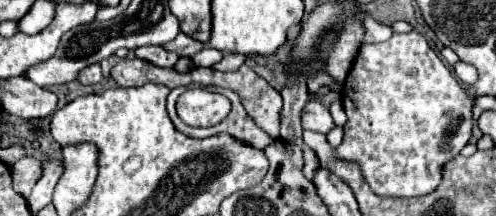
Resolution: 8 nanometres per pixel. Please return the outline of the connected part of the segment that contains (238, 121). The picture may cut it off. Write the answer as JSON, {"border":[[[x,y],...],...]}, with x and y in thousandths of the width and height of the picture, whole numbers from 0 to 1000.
{"border":[[[367,407],[343,417],[343,435],[339,435],[339,537],[351,565],[355,602],[367,611],[367,620],[375,620],[375,630],[383,630],[383,639],[423,639],[423,630],[440,630],[440,620],[460,620],[460,630],[468,630],[468,639],[476,639],[476,648],[484,648],[484,657],[492,657],[492,667],[500,667],[508,685],[520,685],[520,694],[536,685],[536,667],[552,657],[552,639],[544,639],[544,630],[536,630],[536,611],[520,602],[516,574],[504,556],[504,537],[496,537],[496,519],[492,519],[492,500],[488,500],[476,426],[452,417],[452,407],[440,407],[440,426],[464,463],[464,481],[468,481],[464,528],[440,583],[387,593],[387,583],[375,583],[359,546],[355,500],[351,500],[355,454],[367,435]]]}

